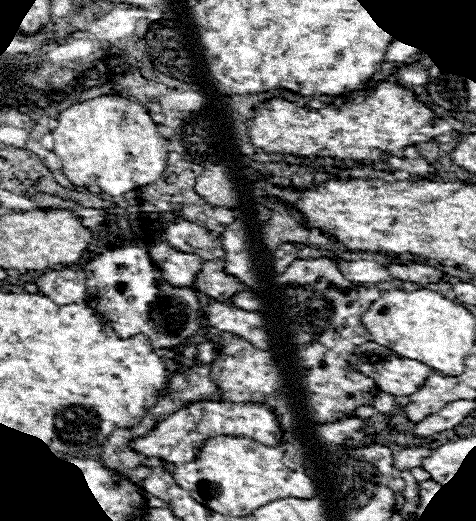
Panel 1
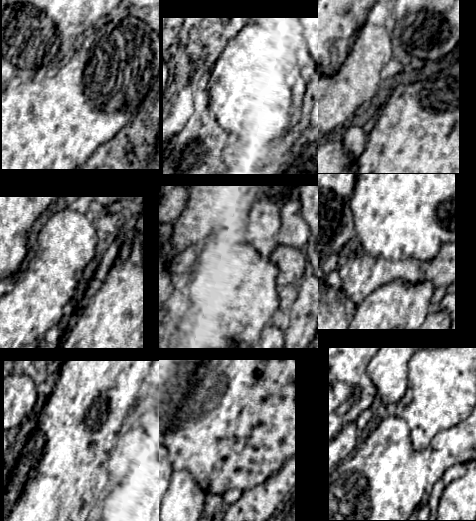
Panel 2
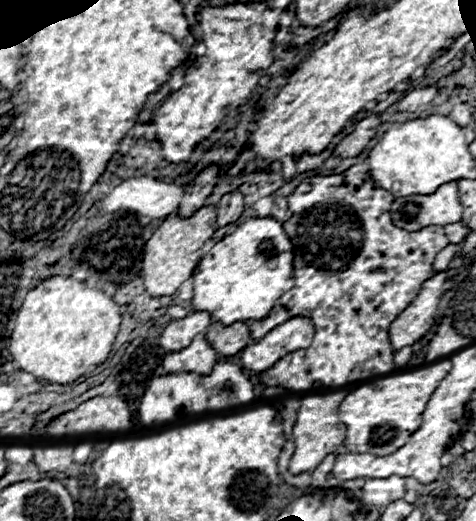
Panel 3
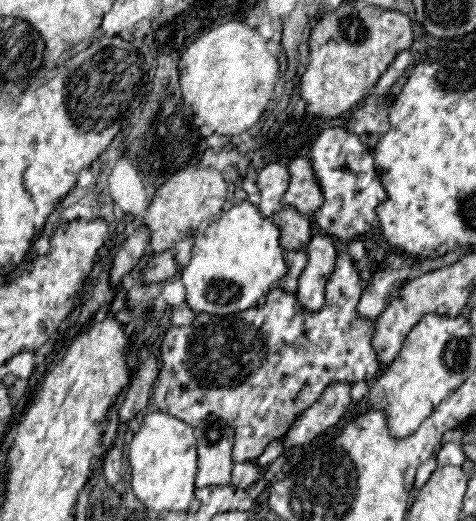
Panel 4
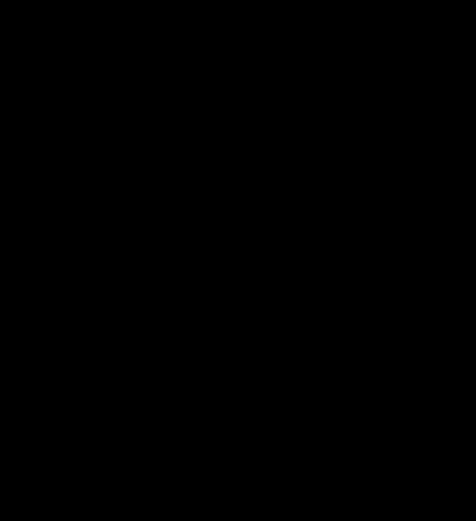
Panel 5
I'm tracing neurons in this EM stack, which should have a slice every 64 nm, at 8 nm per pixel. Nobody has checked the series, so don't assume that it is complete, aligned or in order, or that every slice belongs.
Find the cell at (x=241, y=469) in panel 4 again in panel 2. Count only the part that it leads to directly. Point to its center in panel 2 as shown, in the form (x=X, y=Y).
(x=213, y=503)

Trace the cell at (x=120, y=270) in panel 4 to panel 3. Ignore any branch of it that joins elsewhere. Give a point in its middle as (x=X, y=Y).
(x=197, y=192)

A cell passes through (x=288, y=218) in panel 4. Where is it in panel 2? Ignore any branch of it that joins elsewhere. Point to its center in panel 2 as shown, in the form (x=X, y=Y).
(x=291, y=262)

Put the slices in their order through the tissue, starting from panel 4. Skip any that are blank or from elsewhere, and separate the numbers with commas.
4, 3, 1, 2

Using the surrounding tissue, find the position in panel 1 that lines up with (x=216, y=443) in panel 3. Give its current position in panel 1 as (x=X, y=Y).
(x=88, y=369)

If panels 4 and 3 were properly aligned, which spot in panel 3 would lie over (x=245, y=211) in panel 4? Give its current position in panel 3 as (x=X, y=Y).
(x=197, y=301)

